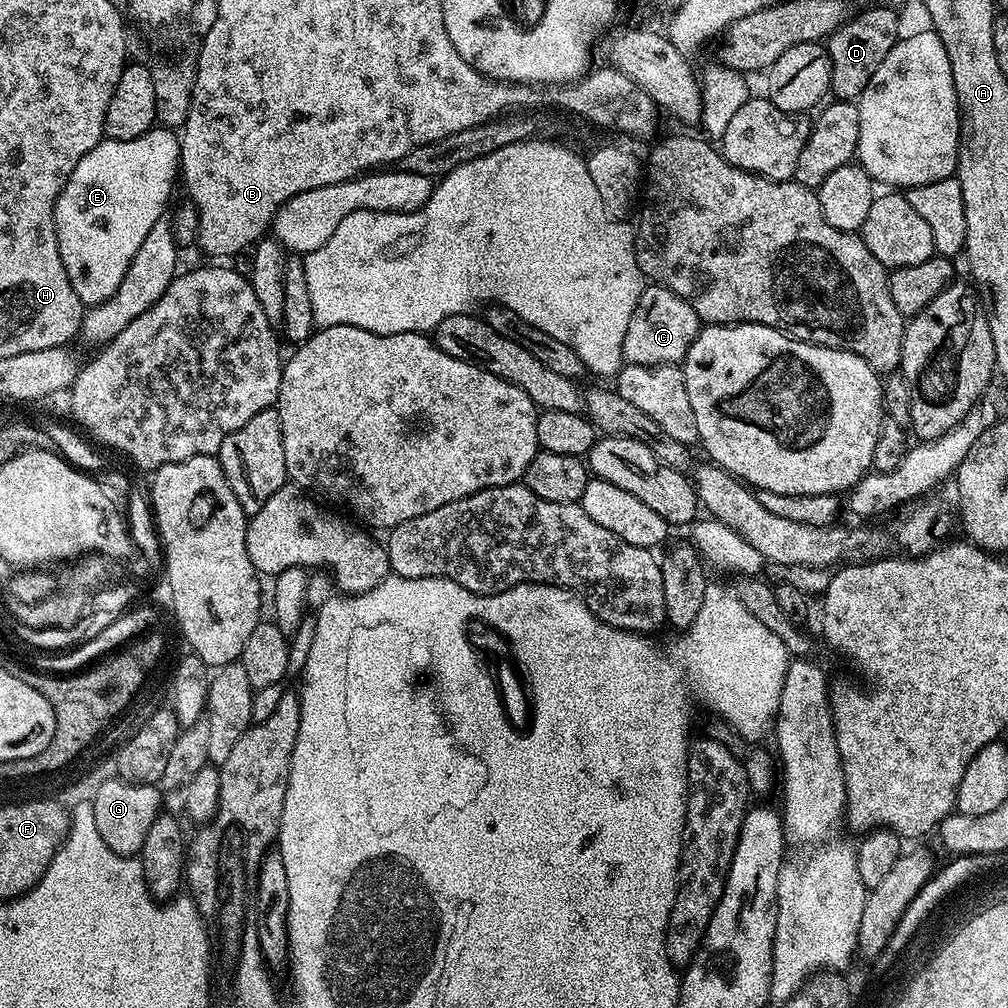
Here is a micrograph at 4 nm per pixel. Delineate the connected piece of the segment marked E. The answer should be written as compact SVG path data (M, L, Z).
M154 126L146 134L142 134L133 140L101 140L100 144L81 158L78 166L74 168L67 183L64 184L60 196L56 200L55 222L56 233L58 234L58 250L62 254L62 266L66 266L66 274L70 278L70 286L74 286L74 294L78 294L80 301L86 306L105 304L109 298L118 290L124 275L128 273L128 267L132 264L132 259L138 254L138 250L146 242L146 234L165 215L164 207L168 204L168 199L172 196L172 183L177 183L180 171L180 138L173 129L163 126Z

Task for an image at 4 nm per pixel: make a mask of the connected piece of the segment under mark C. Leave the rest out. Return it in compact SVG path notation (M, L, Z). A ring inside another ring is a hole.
M649 283L638 298L638 306L630 318L630 326L626 326L622 354L630 364L679 365L690 350L694 338L700 333L701 327L702 321L690 306L690 302L674 294L674 290L663 288L661 284Z

